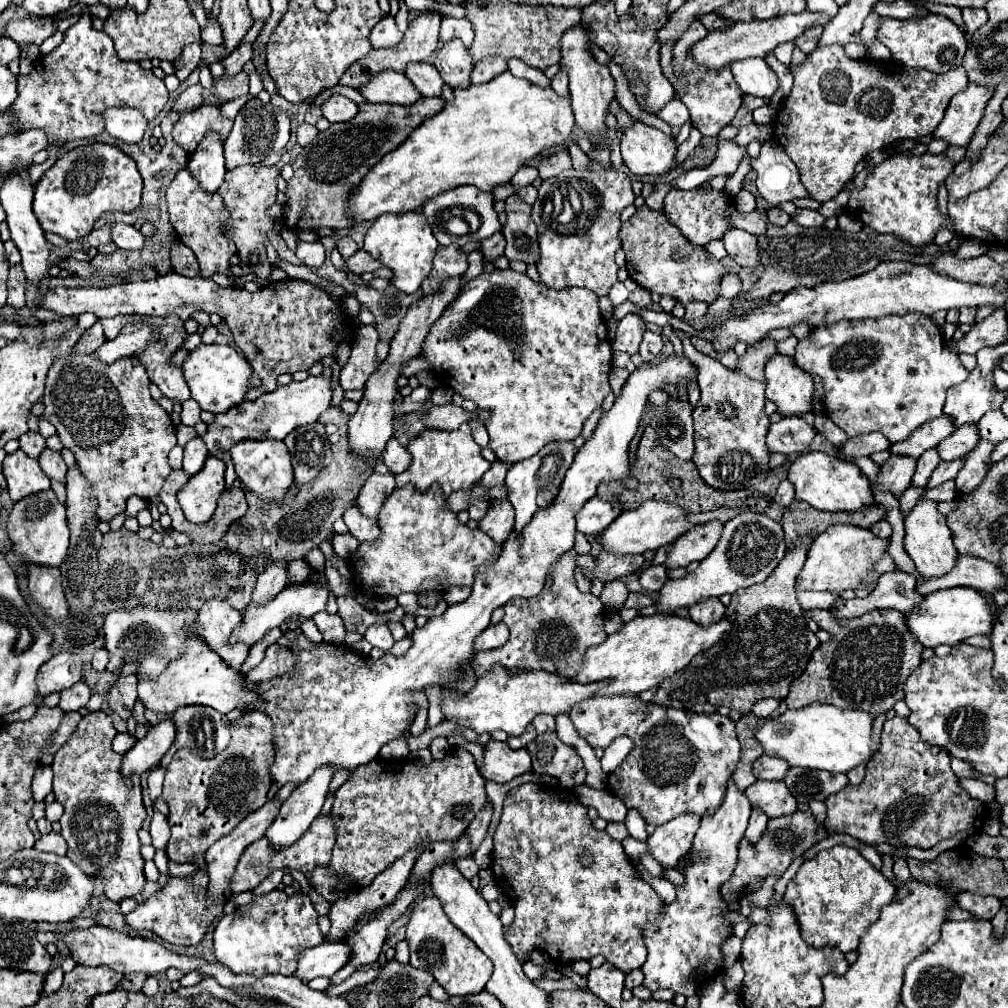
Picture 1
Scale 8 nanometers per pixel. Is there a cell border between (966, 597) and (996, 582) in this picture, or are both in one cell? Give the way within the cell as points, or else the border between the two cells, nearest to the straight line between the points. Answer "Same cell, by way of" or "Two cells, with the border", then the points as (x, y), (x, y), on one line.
Two cells, with the border (923, 597), (936, 590), (960, 586), (973, 588), (988, 597)

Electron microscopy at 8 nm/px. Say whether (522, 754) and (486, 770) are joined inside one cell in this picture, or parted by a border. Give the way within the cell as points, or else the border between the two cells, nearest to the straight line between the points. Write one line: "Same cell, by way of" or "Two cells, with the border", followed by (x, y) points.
Same cell, by way of (504, 761)

